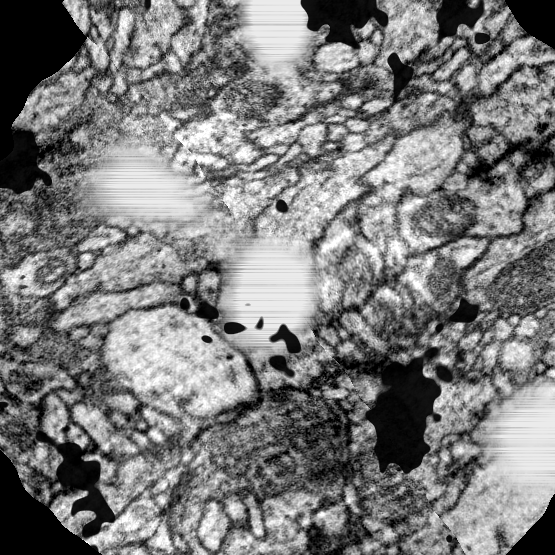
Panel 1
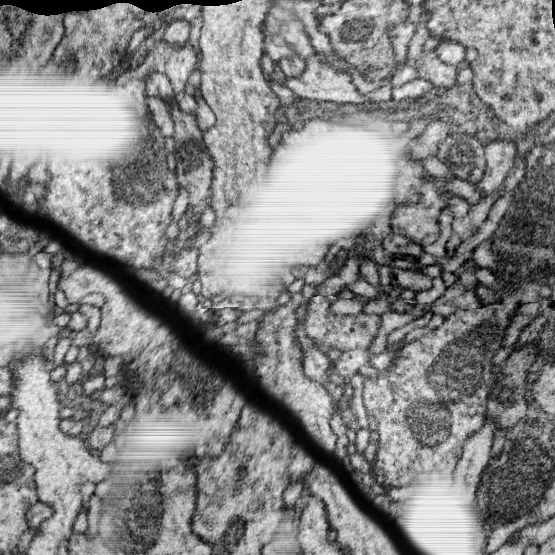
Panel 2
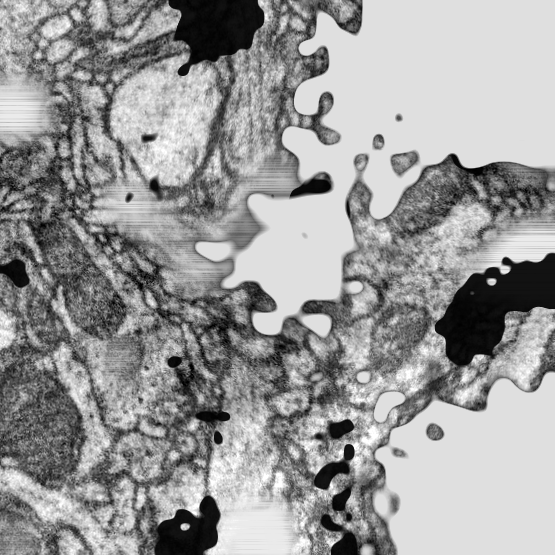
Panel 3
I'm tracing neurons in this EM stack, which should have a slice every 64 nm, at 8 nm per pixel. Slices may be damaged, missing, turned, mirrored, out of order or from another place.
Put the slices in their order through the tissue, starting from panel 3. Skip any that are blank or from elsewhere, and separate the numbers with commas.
3, 2, 1

